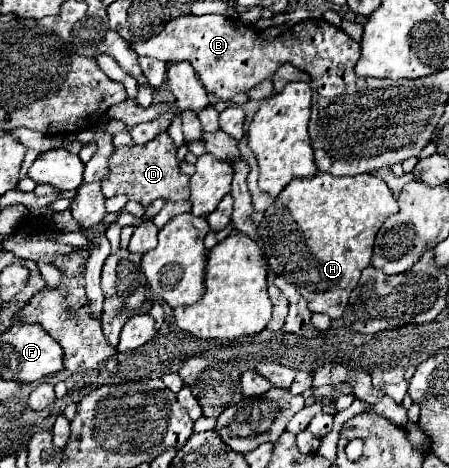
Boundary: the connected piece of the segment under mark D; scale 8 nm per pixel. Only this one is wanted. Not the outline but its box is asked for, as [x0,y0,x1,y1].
[100,132,188,208]

